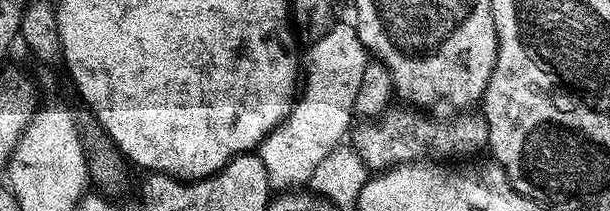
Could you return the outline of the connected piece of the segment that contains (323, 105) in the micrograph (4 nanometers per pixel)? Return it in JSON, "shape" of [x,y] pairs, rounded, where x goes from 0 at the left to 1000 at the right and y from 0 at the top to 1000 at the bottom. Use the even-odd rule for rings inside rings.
{"shape":[[[549,104],[541,142],[507,209],[510,223],[502,242],[502,280],[498,261],[502,379],[493,379],[492,445],[467,559],[438,626],[420,701],[451,910],[500,891],[518,782],[569,654],[567,616],[574,578],[582,578],[584,441],[597,365],[603,246],[590,194],[585,123],[569,109]]]}

